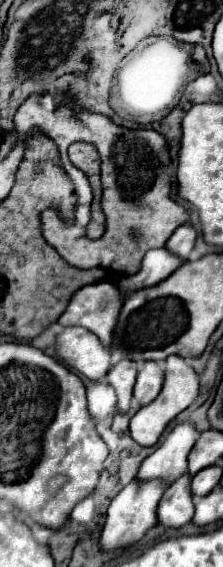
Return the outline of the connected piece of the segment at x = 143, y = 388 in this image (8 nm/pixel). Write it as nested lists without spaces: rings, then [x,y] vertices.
[[[143,361],[139,365],[139,375],[137,375],[137,383],[135,383],[135,399],[141,405],[151,403],[163,385],[163,367],[157,361]]]

